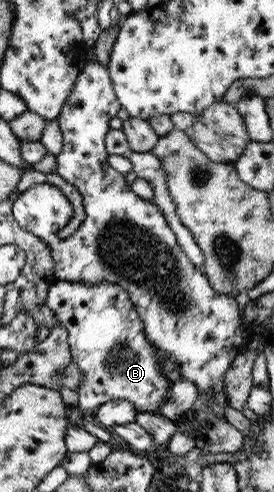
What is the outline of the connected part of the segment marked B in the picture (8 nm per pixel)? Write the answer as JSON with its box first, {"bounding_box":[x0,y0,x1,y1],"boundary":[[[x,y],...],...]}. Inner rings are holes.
{"bounding_box":[45,280,172,415],"boundary":[[[56,280],[48,289],[45,307],[55,316],[60,327],[68,333],[67,345],[70,353],[70,362],[80,369],[82,380],[76,389],[78,394],[77,407],[82,415],[92,413],[95,408],[114,399],[122,399],[132,403],[137,413],[160,413],[160,403],[166,399],[166,393],[172,383],[160,372],[160,363],[157,354],[160,351],[146,340],[143,333],[141,317],[135,312],[134,305],[128,295],[120,287],[100,281],[95,285],[86,283],[72,283]]]}

